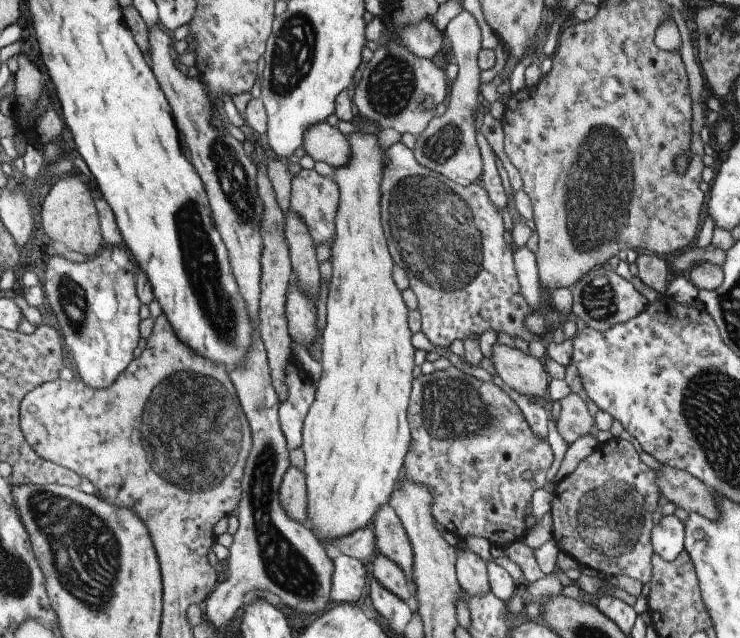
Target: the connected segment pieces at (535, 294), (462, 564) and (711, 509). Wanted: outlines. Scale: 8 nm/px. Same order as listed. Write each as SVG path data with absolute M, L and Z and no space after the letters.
M518 247L513 252L514 270L521 286L521 293L526 302L537 313L541 306L541 293L538 276L538 266L536 264L536 253L528 249L528 247Z
M468 549L458 551L456 576L462 589L471 596L484 596L491 591L487 562Z
M662 464L659 469L653 471L656 474L656 486L658 486L659 496L666 498L676 508L685 510L688 513L696 512L696 514L700 514L700 516L704 516L708 520L718 520L720 518L720 508L718 508L716 496L701 480L692 476L689 472L672 468L668 464Z

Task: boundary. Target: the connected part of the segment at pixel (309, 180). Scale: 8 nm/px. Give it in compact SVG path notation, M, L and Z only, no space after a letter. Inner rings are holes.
M302 169L300 174L293 176L289 210L302 218L302 222L306 224L306 228L314 240L314 246L317 247L319 244L332 246L338 202L340 202L340 191L331 176L322 176L315 169Z

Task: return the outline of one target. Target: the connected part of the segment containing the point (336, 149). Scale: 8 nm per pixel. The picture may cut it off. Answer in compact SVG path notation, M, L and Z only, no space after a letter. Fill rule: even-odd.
M326 121L318 122L304 132L302 146L315 162L326 162L335 169L346 166L352 158L347 135Z

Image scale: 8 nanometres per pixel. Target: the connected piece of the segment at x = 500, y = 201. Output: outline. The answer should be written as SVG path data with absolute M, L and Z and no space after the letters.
M478 131L476 138L483 162L480 183L486 188L492 204L496 204L496 208L501 211L502 208L507 206L507 195L502 186L502 181L500 181L498 166L496 166L496 154L480 131Z

